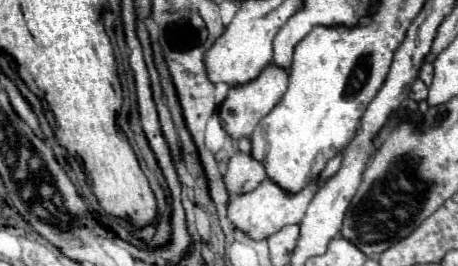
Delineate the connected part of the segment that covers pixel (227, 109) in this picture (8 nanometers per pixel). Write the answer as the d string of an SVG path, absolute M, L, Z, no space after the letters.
M268 64L252 82L246 84L236 84L228 90L226 100L220 104L220 118L224 122L224 130L234 138L242 138L242 136L250 136L252 130L256 128L256 124L280 102L280 98L284 96L288 88L288 70L276 66L276 64Z

